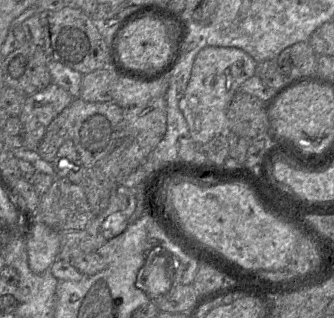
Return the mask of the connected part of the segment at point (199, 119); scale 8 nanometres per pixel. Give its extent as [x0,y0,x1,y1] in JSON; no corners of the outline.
[179,46,257,145]

